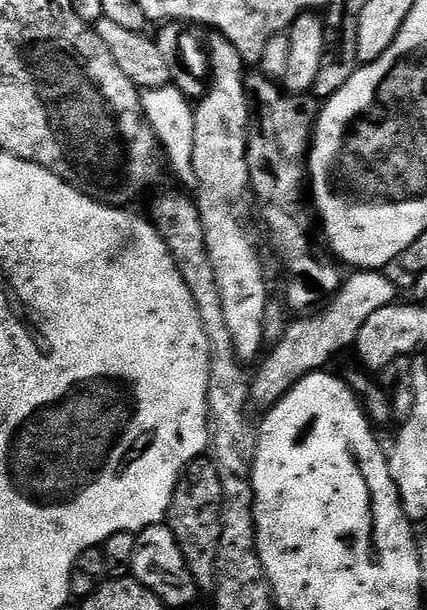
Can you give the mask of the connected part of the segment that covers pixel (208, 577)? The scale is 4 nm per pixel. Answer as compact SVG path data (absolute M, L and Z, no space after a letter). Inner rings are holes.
M210 458L193 460L183 471L175 487L165 522L173 537L177 537L177 545L181 545L181 553L189 565L189 573L193 573L193 581L203 593L215 590L217 549L221 545L222 504L221 477L217 477L217 469L211 464Z

